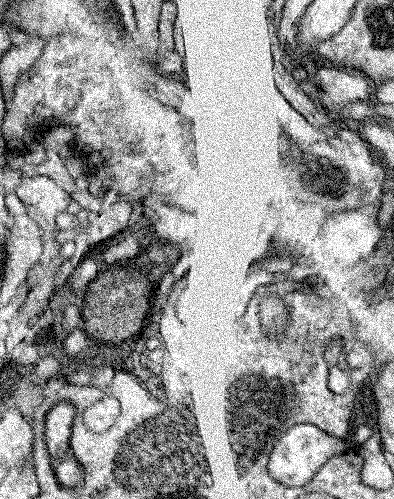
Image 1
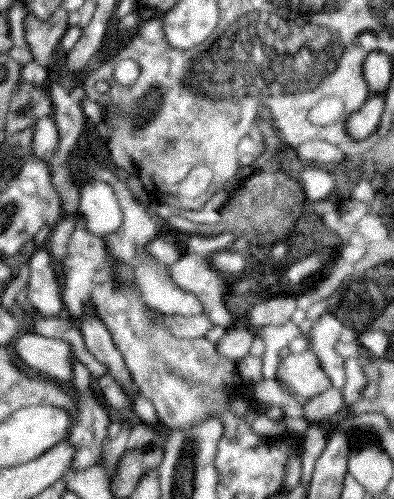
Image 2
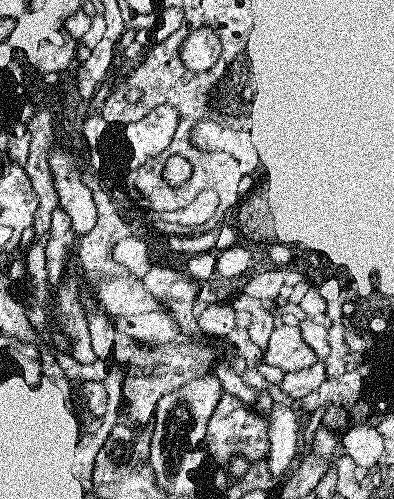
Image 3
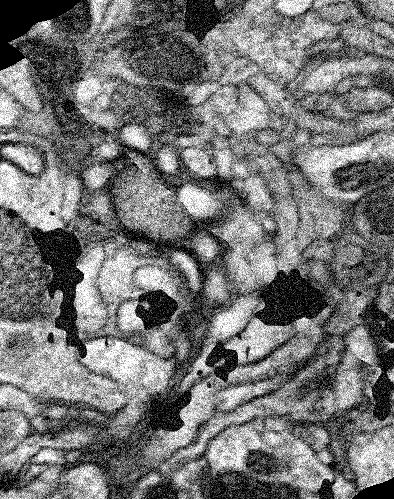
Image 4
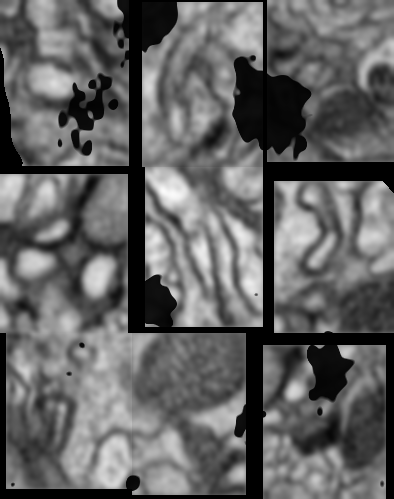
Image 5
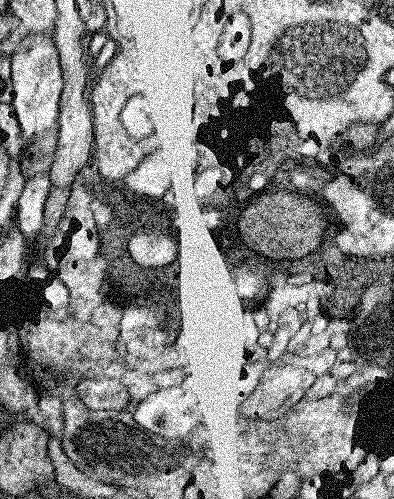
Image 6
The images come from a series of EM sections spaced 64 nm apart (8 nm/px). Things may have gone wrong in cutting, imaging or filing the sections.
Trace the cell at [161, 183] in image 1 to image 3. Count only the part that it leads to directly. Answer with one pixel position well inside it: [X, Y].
[150, 328]

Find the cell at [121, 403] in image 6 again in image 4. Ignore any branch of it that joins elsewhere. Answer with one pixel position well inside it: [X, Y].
[350, 255]

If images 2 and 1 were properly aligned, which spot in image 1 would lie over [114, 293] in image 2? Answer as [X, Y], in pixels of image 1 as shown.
[320, 163]

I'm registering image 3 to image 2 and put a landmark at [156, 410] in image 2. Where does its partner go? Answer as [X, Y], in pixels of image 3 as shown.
[135, 414]

